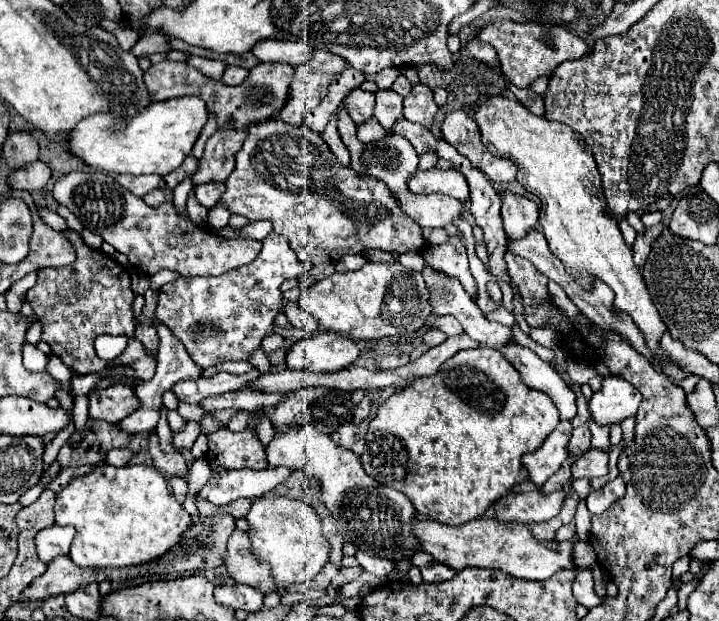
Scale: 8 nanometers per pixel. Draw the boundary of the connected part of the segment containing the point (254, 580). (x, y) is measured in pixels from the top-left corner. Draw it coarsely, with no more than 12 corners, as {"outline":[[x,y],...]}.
{"outline":[[245,531],[231,533],[223,561],[235,583],[275,591],[269,565],[249,553]]}

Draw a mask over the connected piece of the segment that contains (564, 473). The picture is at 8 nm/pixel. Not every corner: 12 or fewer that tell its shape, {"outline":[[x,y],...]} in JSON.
{"outline":[[569,455],[561,469],[541,487],[543,493],[563,489],[571,479],[573,457]]}

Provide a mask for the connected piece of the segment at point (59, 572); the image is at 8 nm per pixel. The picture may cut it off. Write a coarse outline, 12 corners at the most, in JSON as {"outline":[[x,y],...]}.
{"outline":[[69,555],[47,563],[19,603],[113,581],[107,569],[77,569]]}

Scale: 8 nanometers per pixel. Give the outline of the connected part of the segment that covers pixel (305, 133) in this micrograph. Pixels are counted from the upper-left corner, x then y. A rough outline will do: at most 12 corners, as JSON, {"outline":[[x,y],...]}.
{"outline":[[251,125],[217,203],[307,267],[426,245],[307,125]]}

